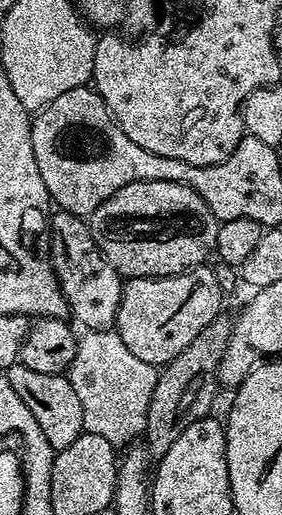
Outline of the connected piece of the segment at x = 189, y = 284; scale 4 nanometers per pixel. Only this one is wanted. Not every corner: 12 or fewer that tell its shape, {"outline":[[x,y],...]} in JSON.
{"outline":[[210,266],[127,279],[114,330],[155,368],[224,310]]}

